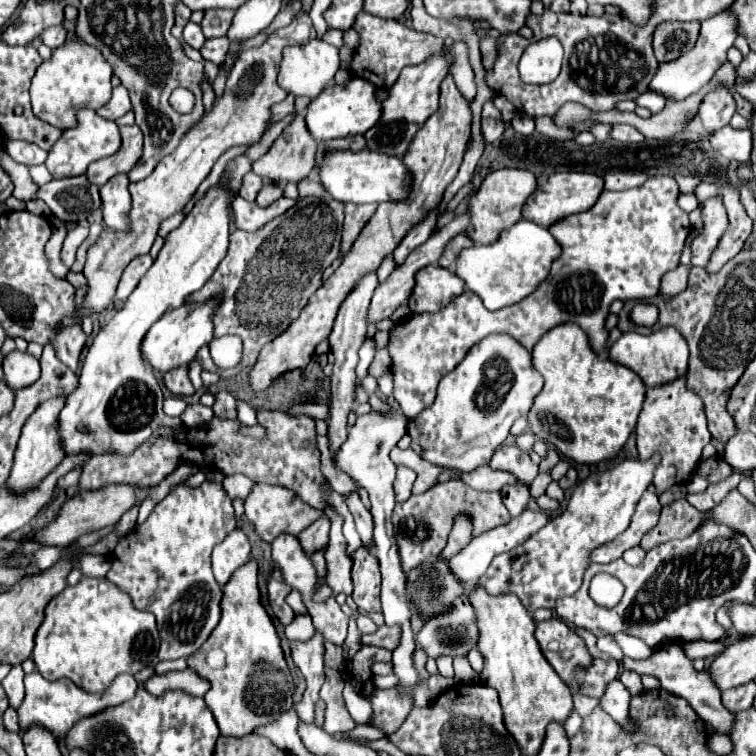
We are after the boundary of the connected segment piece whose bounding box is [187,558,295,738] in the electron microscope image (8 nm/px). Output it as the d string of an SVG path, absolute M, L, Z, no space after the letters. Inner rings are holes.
M255 558L233 572L233 578L223 586L221 622L211 632L209 640L187 658L187 668L195 670L201 678L211 682L211 690L205 694L205 702L213 712L221 734L235 738L251 734L255 726L277 720L283 710L287 712L293 706L295 692L295 680L285 662L281 638L271 616L261 604L257 576L259 564ZM213 648L221 648L225 652L225 666L211 668L207 664L207 652Z

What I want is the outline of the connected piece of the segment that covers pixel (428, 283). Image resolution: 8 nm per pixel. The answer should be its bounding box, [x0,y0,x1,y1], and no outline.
[409,266,465,312]

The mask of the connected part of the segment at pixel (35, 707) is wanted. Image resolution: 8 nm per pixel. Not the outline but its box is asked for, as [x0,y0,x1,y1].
[17,670,138,738]

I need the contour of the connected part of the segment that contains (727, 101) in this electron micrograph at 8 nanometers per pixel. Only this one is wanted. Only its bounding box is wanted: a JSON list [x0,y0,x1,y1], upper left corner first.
[699,84,735,132]

